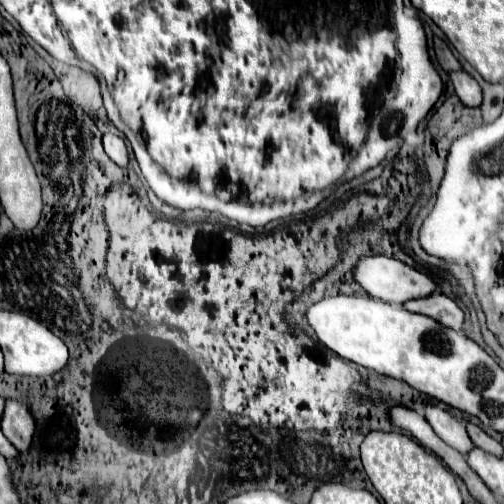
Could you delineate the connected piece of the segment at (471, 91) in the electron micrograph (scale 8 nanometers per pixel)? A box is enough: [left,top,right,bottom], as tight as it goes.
[449,70,481,106]

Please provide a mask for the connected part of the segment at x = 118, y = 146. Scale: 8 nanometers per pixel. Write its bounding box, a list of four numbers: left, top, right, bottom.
[103,134,129,166]

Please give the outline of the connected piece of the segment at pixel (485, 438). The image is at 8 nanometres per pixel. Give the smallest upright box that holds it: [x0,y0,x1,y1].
[467,424,503,456]

